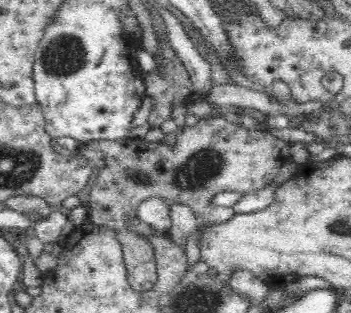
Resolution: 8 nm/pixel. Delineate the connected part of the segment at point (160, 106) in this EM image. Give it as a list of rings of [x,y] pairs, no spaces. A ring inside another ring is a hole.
[[[166,46],[160,52],[166,62],[166,68],[164,68],[166,76],[158,76],[156,72],[152,72],[146,76],[145,82],[147,94],[155,98],[157,102],[148,122],[151,129],[159,128],[171,118],[170,112],[172,112],[174,102],[188,100],[188,92],[190,92],[190,96],[196,96],[188,72],[182,65],[182,61],[176,57],[176,53],[172,52],[172,48]],[[184,86],[188,86],[188,88],[184,88]]]

